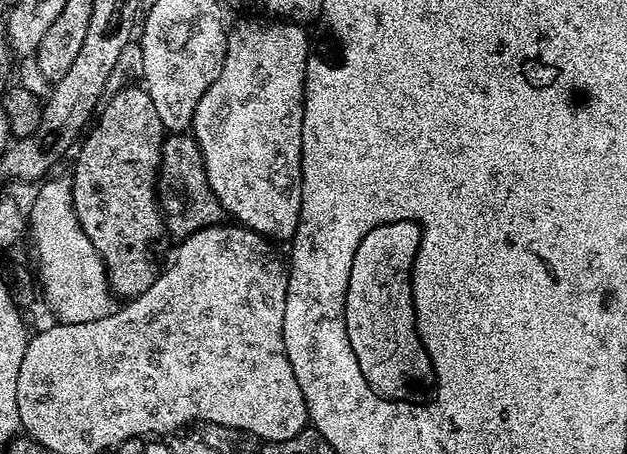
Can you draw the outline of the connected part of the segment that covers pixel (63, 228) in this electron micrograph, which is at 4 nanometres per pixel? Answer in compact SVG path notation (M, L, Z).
M47 178L41 184L42 188L34 195L34 204L28 207L28 235L34 238L32 250L37 255L43 256L47 263L40 269L40 277L37 282L42 286L46 294L46 303L58 314L57 318L64 323L83 323L84 321L96 321L100 317L109 315L115 310L116 301L112 294L110 281L107 278L106 266L94 247L92 241L84 233L80 221L74 212L74 193L71 180Z

